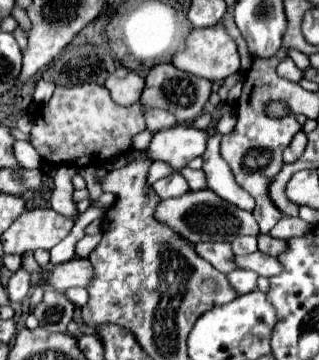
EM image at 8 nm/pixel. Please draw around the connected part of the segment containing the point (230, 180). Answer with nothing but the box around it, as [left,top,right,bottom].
[203,136,255,212]

